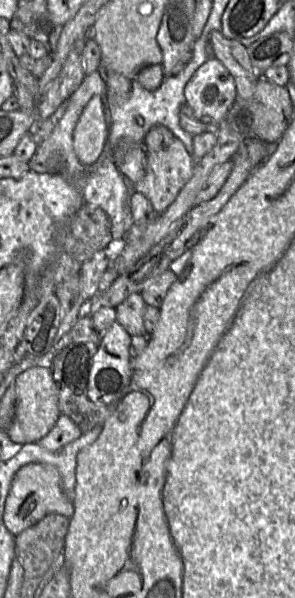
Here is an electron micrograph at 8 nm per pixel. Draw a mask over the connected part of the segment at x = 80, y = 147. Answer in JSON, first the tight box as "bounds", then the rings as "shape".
{"bounds":[73,94,109,165],"shape":[[[98,94],[93,95],[84,107],[73,131],[73,147],[79,161],[93,165],[108,139],[109,127],[104,115],[105,106]]]}

